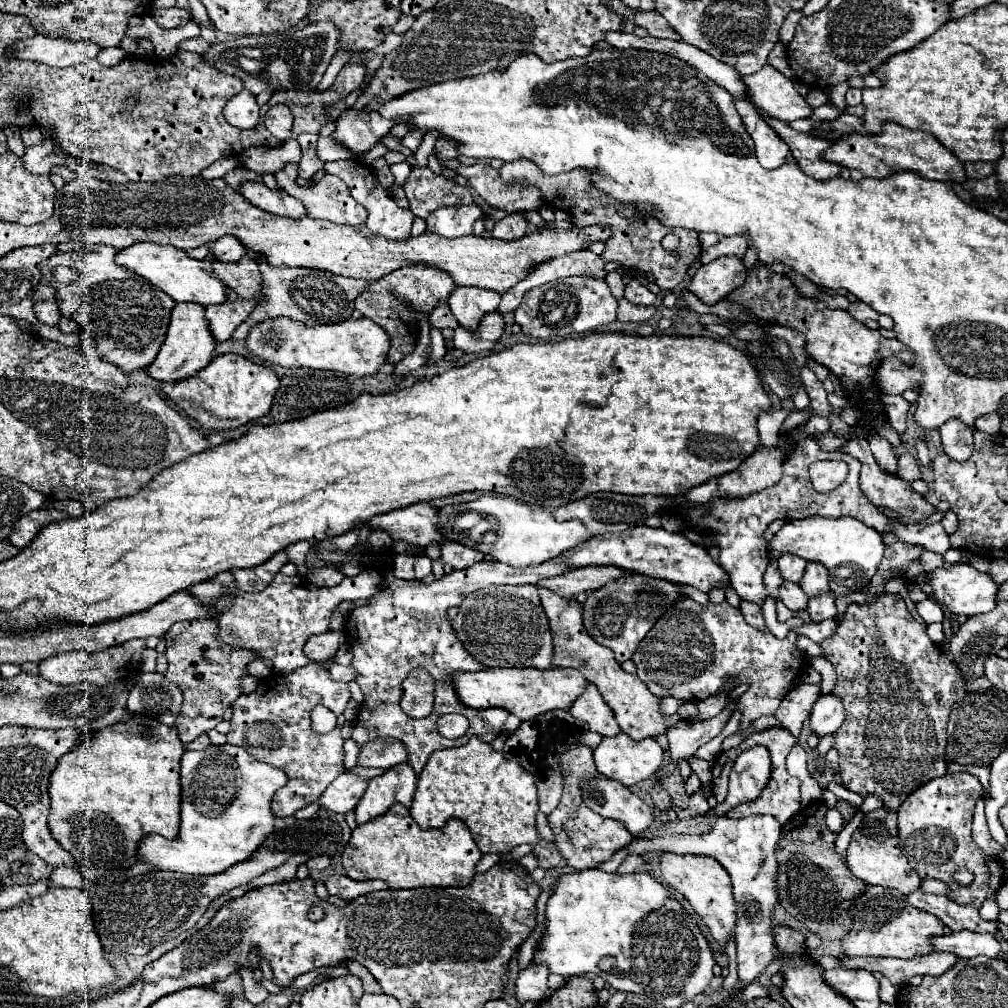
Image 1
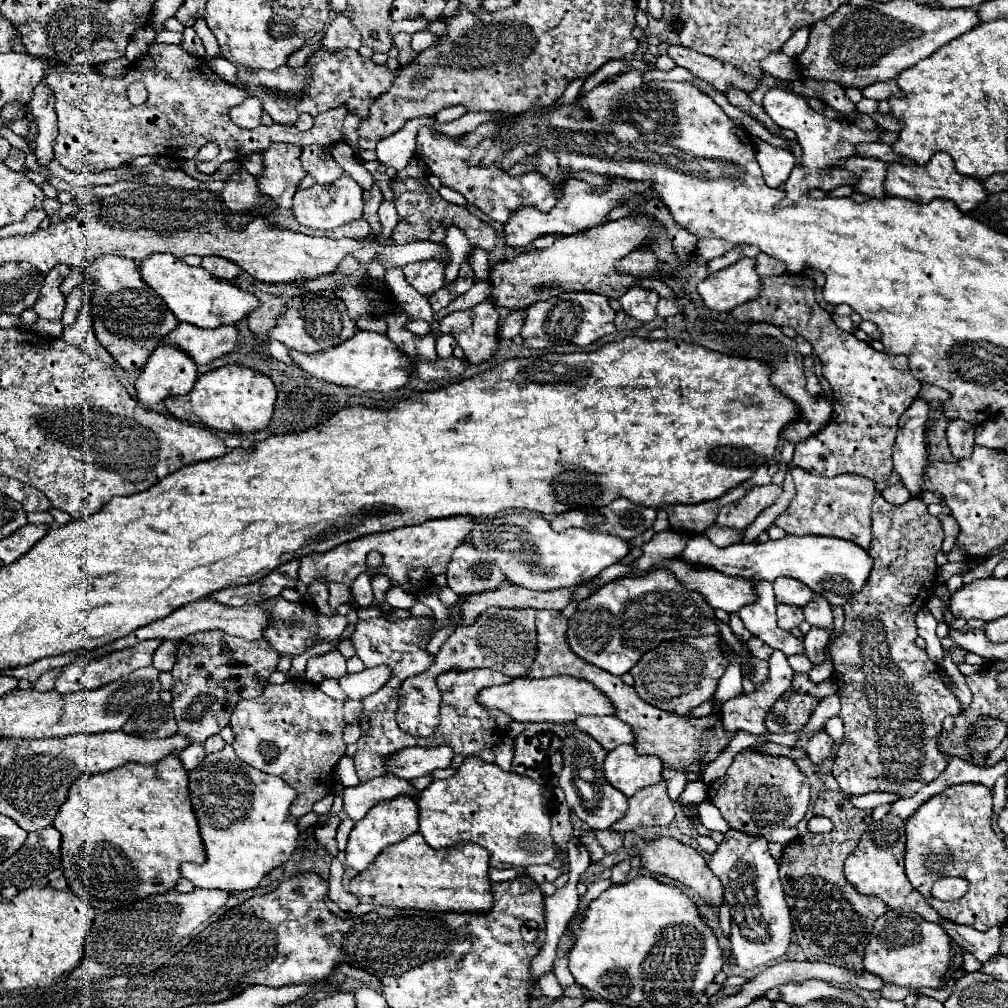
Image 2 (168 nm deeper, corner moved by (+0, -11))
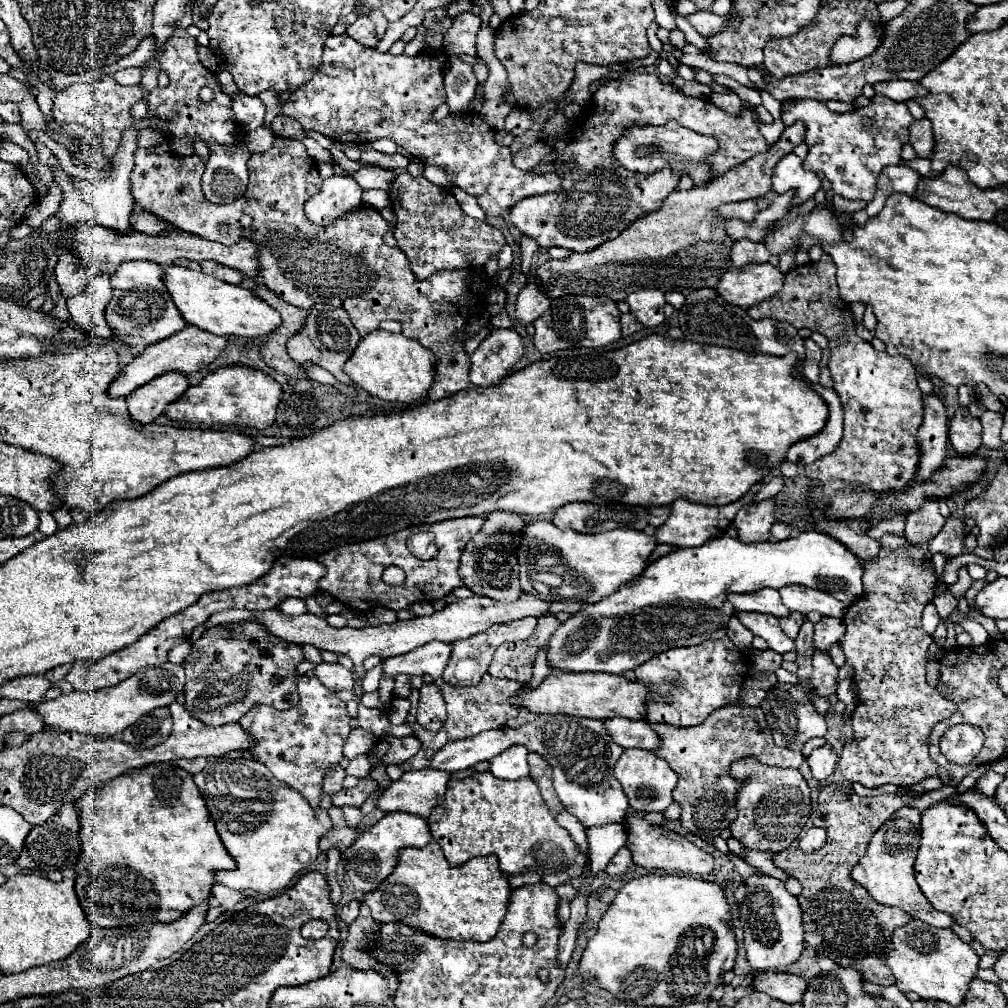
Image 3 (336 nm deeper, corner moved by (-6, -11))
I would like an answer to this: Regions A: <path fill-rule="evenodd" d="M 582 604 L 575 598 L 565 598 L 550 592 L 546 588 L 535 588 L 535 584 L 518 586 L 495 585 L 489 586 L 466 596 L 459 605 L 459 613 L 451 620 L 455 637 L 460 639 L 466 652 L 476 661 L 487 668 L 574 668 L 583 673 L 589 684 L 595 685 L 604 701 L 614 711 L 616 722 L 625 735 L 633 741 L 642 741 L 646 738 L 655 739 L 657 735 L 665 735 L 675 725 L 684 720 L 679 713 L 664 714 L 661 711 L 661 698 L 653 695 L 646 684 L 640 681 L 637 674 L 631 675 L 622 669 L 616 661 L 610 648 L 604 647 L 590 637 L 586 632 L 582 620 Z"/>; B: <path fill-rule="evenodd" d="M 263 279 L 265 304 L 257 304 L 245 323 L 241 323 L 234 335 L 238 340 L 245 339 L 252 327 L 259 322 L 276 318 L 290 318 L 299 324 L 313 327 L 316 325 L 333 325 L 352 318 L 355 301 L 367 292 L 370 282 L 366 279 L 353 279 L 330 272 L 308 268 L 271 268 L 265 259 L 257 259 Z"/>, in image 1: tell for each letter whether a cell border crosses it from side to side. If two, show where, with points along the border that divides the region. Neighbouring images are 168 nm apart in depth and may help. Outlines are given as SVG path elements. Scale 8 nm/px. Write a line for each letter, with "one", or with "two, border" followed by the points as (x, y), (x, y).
A: two, border (538, 588), (537, 596), (552, 638), (552, 664), (555, 667)
B: one

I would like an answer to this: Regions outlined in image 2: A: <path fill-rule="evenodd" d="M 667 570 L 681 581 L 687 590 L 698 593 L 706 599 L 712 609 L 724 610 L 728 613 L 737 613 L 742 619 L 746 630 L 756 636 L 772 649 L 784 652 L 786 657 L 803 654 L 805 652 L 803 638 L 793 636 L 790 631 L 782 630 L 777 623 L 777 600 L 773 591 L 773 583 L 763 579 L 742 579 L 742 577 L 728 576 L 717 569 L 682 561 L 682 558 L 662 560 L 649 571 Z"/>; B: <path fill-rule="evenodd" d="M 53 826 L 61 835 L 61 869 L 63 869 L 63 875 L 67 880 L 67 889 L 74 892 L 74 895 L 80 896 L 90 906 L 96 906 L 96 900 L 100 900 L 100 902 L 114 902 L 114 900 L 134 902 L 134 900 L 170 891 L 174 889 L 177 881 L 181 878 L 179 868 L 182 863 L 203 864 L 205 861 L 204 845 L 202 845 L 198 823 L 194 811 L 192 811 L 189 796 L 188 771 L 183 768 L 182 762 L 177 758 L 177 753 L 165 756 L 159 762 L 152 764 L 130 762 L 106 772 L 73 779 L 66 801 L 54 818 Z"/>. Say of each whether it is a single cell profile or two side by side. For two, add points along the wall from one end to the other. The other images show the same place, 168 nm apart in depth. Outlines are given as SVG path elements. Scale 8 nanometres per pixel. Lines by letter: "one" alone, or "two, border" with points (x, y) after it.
A: two, border (750, 579), (749, 581), (756, 597), (751, 603), (747, 603), (736, 612)
B: one

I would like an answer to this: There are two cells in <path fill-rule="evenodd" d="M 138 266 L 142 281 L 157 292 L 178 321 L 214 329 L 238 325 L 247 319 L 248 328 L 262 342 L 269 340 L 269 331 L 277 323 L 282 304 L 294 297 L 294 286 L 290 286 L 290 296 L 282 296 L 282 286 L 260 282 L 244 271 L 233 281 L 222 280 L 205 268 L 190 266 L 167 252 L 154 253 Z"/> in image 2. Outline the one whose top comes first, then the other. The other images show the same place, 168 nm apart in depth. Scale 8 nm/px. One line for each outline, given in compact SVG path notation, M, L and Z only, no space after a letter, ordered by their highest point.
M167 252L154 253L138 263L142 281L157 292L178 321L200 328L219 328L238 325L258 307L258 298L235 286L233 281L222 280L205 268L186 264Z
M244 271L233 280L233 284L258 298L258 307L247 316L247 323L256 338L266 342L269 340L269 331L274 329L277 323L282 304L294 297L294 286L290 286L290 296L282 296L282 286L260 282Z

